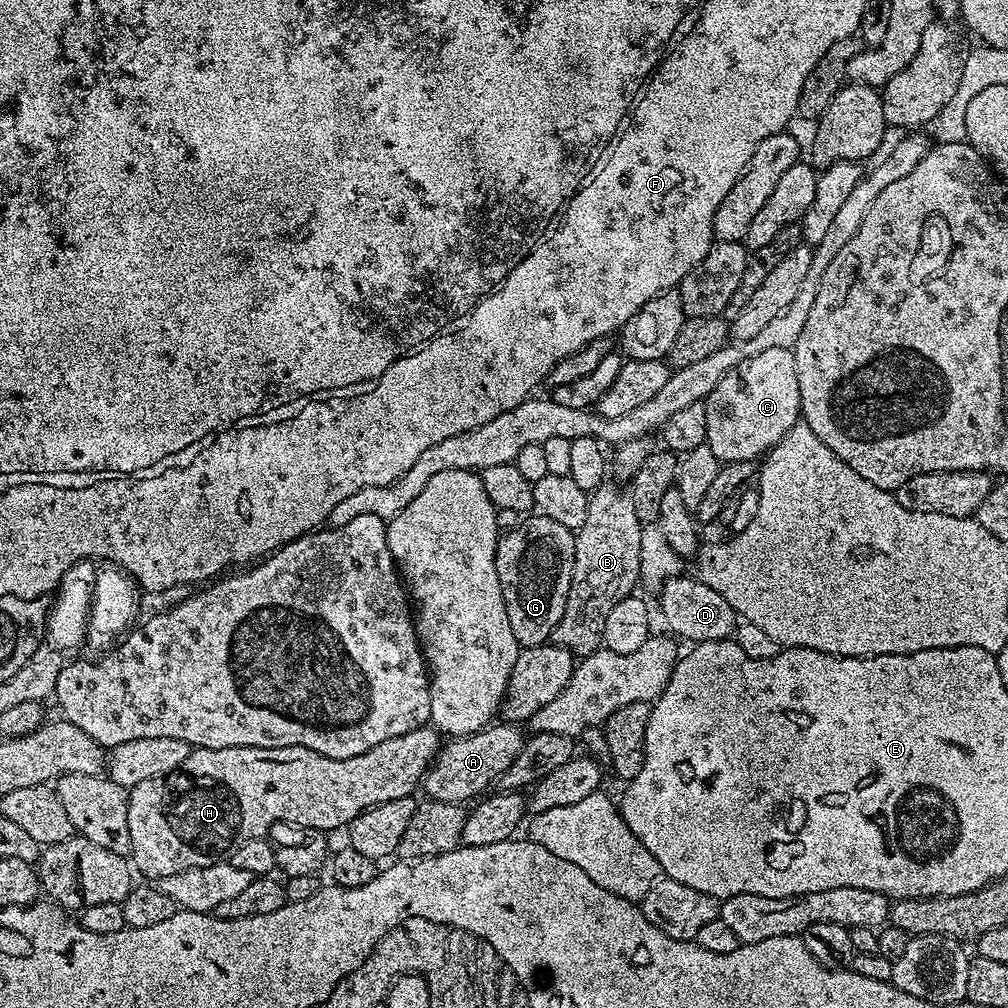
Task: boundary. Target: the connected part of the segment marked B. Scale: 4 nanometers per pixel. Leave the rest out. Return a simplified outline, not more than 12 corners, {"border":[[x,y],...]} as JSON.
{"border":[[612,482],[575,531],[551,643],[583,658],[642,578],[644,525]]}

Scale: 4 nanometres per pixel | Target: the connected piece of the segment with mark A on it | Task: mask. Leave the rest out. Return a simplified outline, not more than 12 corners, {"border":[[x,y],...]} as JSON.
{"border":[[493,722],[449,739],[423,795],[461,806],[499,781],[526,739]]}

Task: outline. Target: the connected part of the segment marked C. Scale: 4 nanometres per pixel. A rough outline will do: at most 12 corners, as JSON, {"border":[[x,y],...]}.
{"border":[[791,348],[746,357],[704,401],[722,462],[801,419]]}

